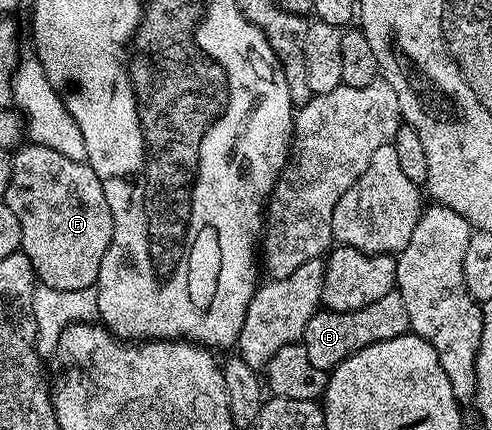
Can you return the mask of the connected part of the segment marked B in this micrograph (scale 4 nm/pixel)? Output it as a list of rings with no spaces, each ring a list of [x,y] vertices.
[[[395,291],[382,295],[382,299],[374,299],[366,307],[358,307],[354,311],[334,311],[333,309],[321,308],[306,323],[302,343],[306,347],[306,355],[314,367],[325,371],[335,369],[338,363],[342,363],[350,355],[362,351],[362,347],[370,347],[374,343],[382,343],[386,339],[398,339],[402,334],[409,332],[408,316],[406,315],[406,303],[402,303],[402,295]]]

